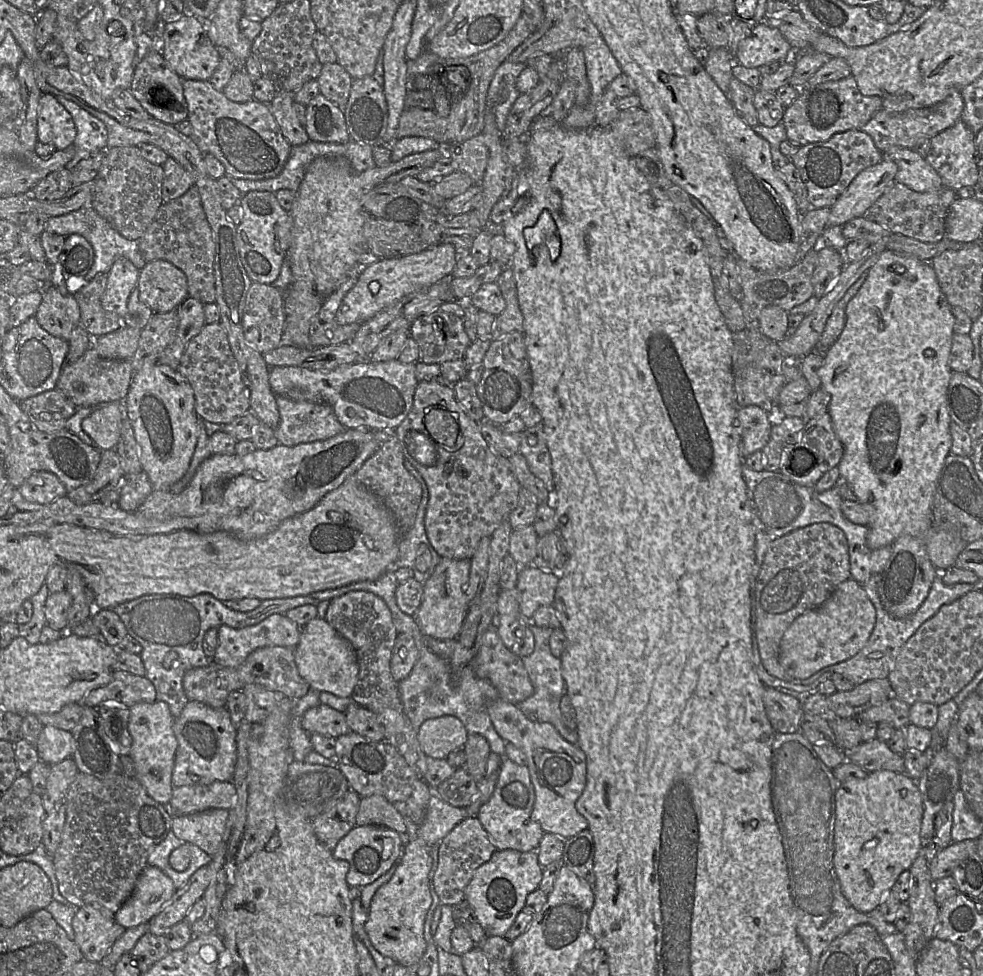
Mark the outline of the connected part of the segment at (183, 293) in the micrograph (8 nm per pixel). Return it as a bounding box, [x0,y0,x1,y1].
[138,260,189,313]

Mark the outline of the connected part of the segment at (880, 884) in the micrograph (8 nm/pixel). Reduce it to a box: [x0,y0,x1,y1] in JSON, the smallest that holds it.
[833,770,923,913]

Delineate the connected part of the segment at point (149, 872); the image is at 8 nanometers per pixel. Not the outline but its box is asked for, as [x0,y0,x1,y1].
[115,865,176,929]

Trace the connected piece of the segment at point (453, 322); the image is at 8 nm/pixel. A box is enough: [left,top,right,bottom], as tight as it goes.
[410,301,472,364]

